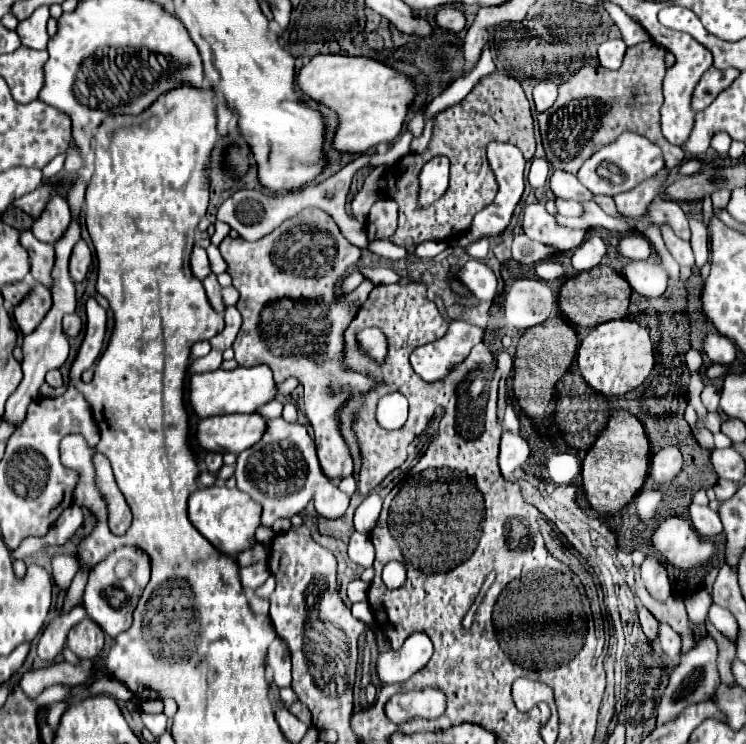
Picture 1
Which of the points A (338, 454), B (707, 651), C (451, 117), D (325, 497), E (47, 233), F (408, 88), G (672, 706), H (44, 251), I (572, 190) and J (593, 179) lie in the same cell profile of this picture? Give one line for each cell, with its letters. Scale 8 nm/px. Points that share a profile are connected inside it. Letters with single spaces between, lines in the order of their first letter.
A
B G
C
D
E
F
H
I
J

